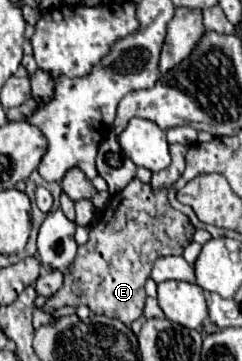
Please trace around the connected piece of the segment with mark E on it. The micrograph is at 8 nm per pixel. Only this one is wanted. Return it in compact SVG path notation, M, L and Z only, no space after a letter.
M134 178L122 192L110 198L102 220L90 230L88 244L78 248L74 264L66 270L64 286L44 304L44 310L52 312L54 308L72 306L72 302L76 302L88 306L94 314L118 318L130 326L142 316L146 300L144 282L150 278L154 260L162 254L182 254L192 242L194 232L196 228L190 224L188 216L170 208L164 188L152 188Z

